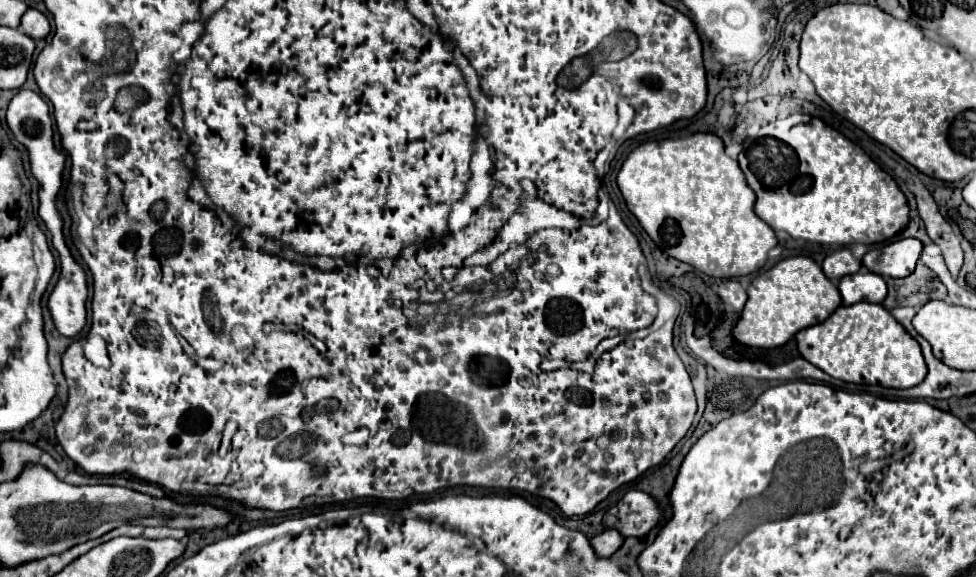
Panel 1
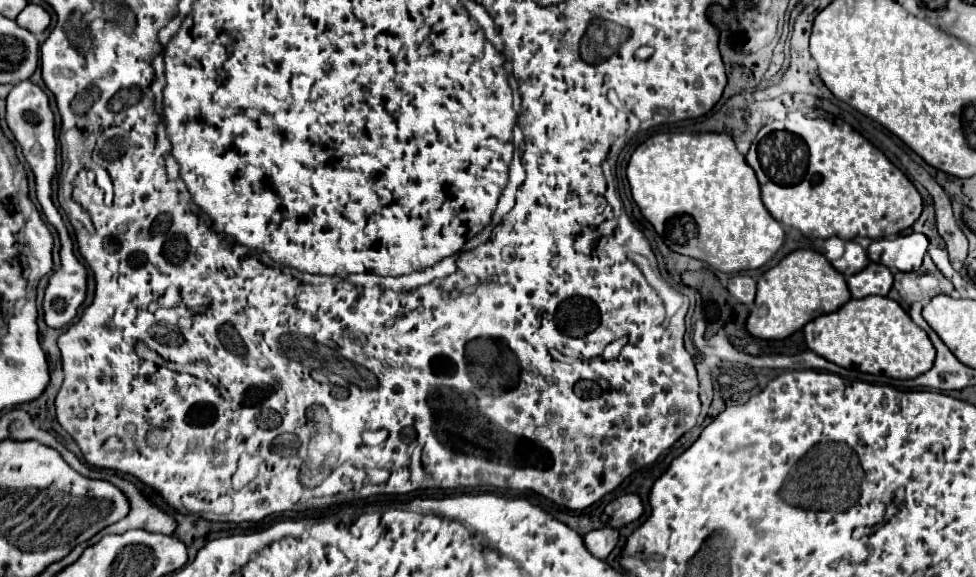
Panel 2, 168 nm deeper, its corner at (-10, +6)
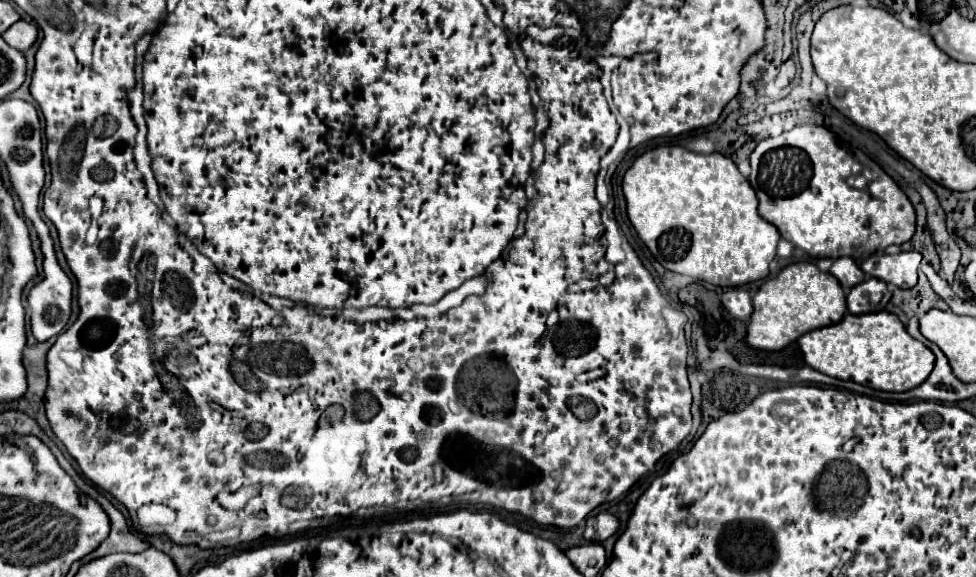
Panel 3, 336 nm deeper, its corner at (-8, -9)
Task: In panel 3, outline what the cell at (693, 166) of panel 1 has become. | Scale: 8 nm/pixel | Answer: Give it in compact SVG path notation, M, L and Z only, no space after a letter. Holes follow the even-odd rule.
M680 145L656 147L640 155L626 171L622 191L630 223L654 259L666 269L718 287L738 287L768 277L770 263L776 257L780 233L758 215L758 199L754 189L748 179L742 177L732 159L720 153L694 153Z

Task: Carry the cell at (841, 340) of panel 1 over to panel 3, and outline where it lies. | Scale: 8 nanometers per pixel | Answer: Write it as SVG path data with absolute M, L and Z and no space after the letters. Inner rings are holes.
M888 311L868 315L846 313L840 323L802 335L798 345L812 369L880 391L914 389L926 381L934 367L934 353L924 343L910 337L900 319Z

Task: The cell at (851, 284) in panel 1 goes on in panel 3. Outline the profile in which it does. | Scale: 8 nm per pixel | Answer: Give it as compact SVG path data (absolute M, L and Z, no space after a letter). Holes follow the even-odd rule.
M868 277L860 285L852 287L846 301L848 301L848 311L852 315L864 315L864 313L876 313L884 311L886 303L890 301L892 293L888 285L880 279Z

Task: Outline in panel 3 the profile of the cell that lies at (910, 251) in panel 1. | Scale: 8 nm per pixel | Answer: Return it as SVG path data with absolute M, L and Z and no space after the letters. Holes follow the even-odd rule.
M916 251L896 255L872 255L862 263L862 271L900 289L910 289L918 281L918 265L922 255Z

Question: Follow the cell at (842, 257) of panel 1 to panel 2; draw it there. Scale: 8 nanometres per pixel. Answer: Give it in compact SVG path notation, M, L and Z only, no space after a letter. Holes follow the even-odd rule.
M848 240L846 242L846 252L842 258L834 260L832 266L844 276L844 278L850 278L854 272L860 272L862 268L866 268L866 264L870 264L868 256L866 256L866 250L854 242L854 240Z

